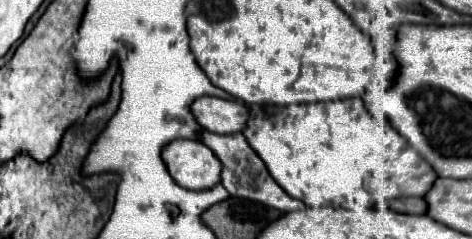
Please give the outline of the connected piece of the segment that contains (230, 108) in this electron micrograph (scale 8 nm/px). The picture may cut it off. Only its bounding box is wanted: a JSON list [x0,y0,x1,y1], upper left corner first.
[191,96,249,134]

